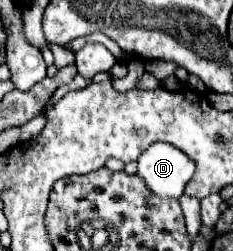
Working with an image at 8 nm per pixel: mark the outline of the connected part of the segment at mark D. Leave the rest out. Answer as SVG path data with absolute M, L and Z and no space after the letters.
M156 142L138 158L138 176L150 192L166 200L178 200L194 174L194 162L176 146Z

